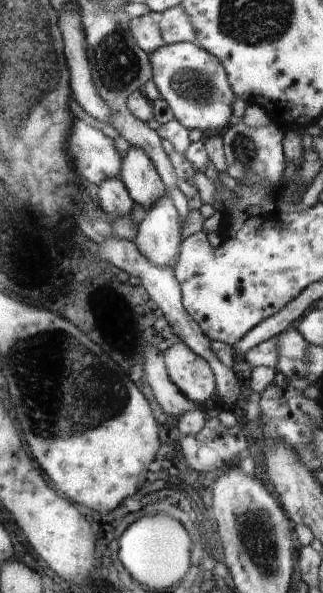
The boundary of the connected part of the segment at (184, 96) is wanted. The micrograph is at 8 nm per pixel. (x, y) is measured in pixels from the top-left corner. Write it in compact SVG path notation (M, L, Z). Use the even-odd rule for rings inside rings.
M177 42L174 44L163 44L151 56L153 64L153 81L165 99L169 109L173 112L174 119L179 121L188 130L219 131L229 125L231 117L231 105L235 101L236 92L232 89L231 82L219 58L201 48L194 42Z

